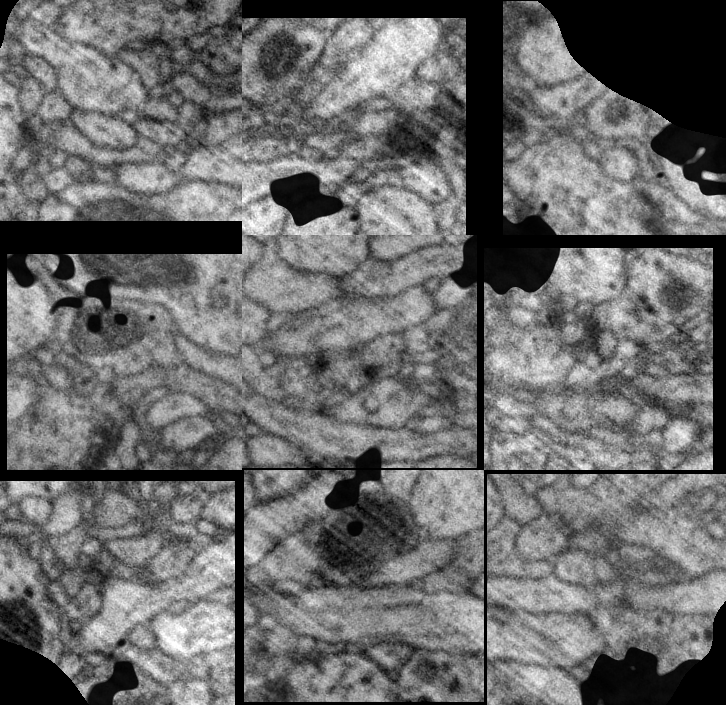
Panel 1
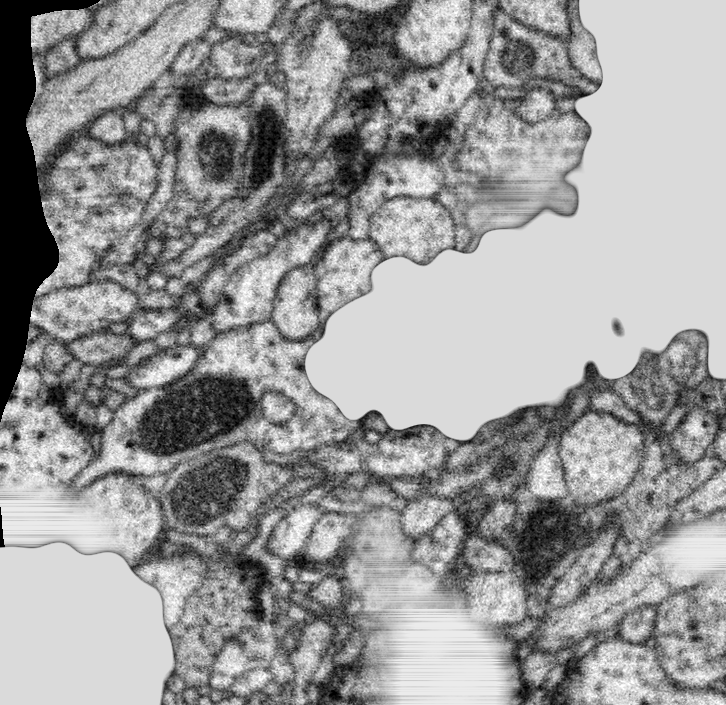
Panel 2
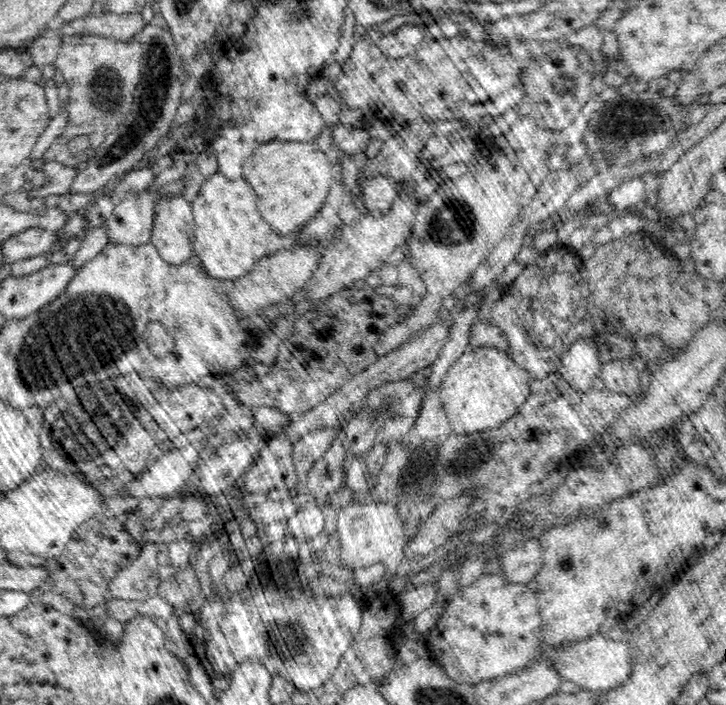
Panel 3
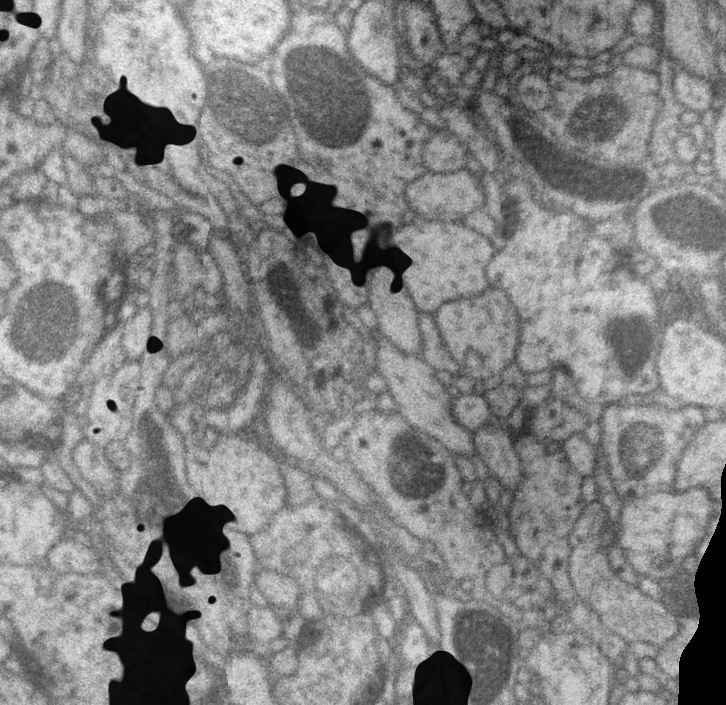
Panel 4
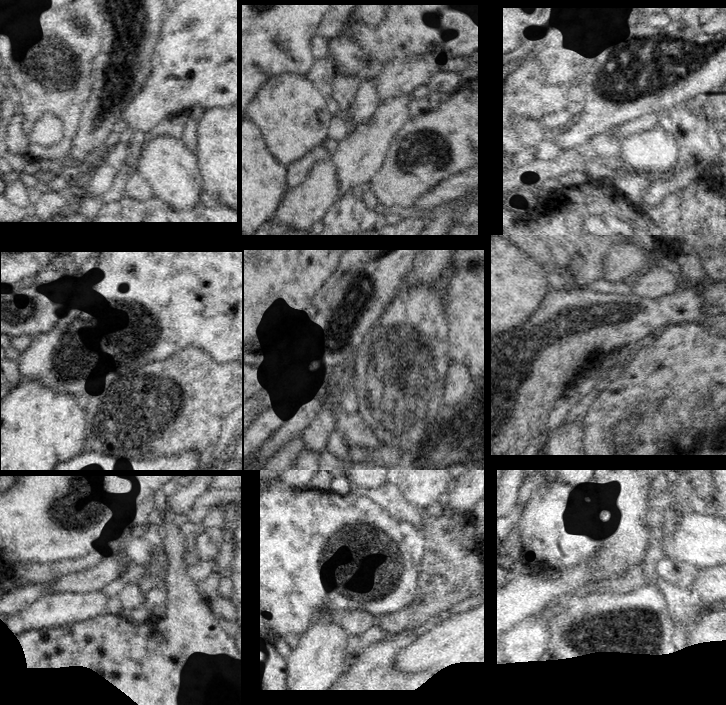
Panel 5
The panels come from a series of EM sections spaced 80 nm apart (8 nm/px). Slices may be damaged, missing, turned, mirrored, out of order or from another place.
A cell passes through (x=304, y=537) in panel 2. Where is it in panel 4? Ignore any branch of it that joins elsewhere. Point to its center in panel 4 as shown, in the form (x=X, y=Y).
(x=145, y=52)

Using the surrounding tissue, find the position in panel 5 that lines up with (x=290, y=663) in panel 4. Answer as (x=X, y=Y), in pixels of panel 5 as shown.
(x=698, y=259)

